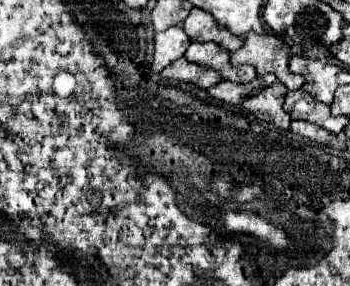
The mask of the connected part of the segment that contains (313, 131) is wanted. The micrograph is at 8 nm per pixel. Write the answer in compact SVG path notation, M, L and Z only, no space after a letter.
M292 120L290 124L290 130L304 136L304 138L310 138L314 142L320 142L320 144L326 144L328 140L332 140L332 132L316 126L316 124L310 124L310 122L304 122L304 120Z

